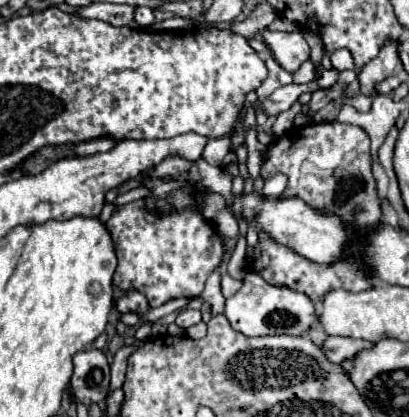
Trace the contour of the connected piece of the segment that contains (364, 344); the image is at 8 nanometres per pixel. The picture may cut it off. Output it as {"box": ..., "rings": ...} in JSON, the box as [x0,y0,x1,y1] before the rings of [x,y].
{"box":[321,337,371,363],"rings":[[[327,337],[321,345],[323,355],[331,361],[331,363],[343,363],[349,357],[355,357],[355,353],[359,353],[361,349],[371,347],[369,341],[363,339],[351,339],[351,337]]]}

